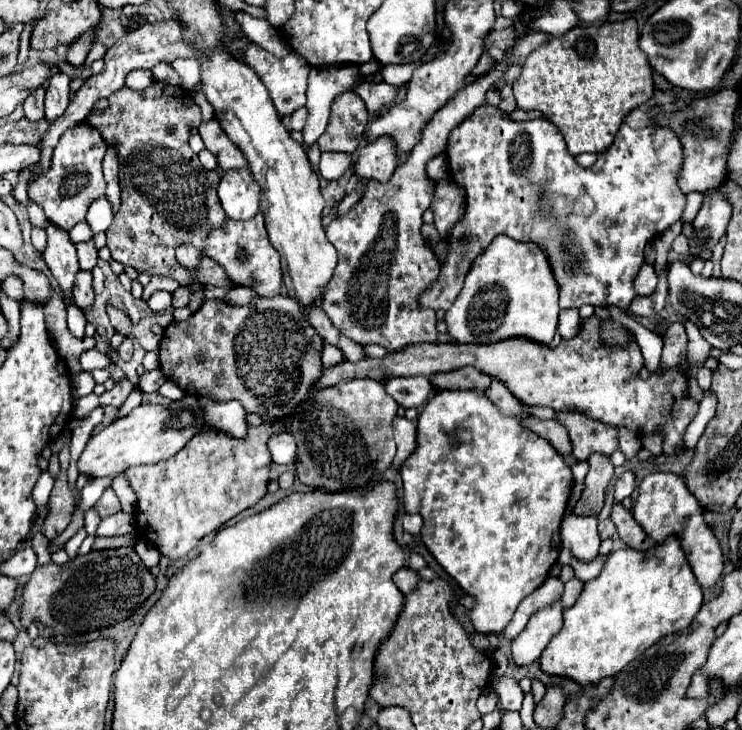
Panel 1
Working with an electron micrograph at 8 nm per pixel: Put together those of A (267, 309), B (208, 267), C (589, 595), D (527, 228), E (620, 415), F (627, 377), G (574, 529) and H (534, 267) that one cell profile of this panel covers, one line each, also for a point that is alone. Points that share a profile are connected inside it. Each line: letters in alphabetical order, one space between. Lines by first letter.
A
B
C
D
E F
G
H

